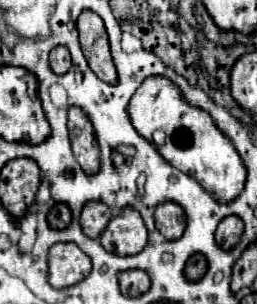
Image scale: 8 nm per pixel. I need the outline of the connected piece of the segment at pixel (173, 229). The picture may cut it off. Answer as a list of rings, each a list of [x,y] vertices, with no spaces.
[[[166,201],[156,207],[156,229],[166,237],[166,239],[178,239],[184,229],[186,229],[186,215],[184,209],[174,203]]]

